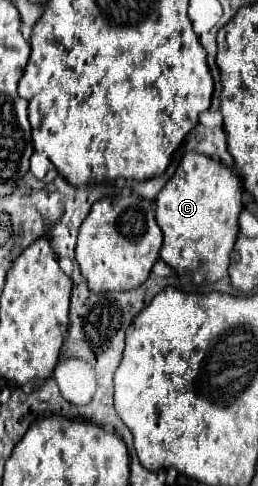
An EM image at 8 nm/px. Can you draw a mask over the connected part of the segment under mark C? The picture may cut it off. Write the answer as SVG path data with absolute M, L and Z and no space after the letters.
M186 152L176 174L166 182L156 198L156 222L162 228L164 242L160 258L178 274L188 274L196 284L210 284L228 274L230 252L238 238L238 214L242 210L242 182L222 162L216 162L198 152Z

